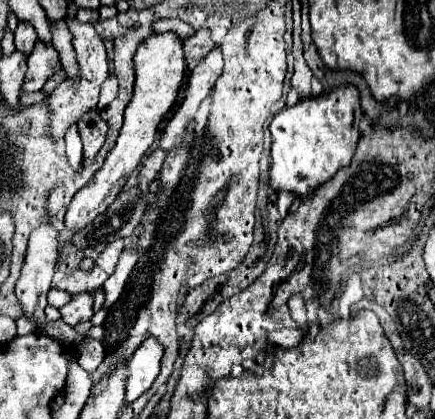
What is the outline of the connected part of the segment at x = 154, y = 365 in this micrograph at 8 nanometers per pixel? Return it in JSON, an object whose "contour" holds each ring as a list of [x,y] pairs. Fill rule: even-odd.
{"contour":[[[148,337],[128,361],[128,381],[126,381],[126,403],[134,403],[144,395],[154,379],[160,375],[160,363],[164,357],[164,347]]]}

